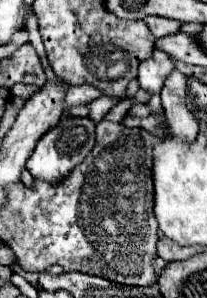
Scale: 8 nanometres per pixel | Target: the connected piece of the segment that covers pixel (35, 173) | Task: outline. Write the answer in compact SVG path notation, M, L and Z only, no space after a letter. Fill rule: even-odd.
M64 115L60 119L60 123L56 127L52 127L36 145L32 157L26 163L26 169L32 173L32 177L36 179L44 179L48 183L56 183L62 177L66 177L70 173L70 169L74 169L76 165L80 165L80 161L84 161L86 153L92 151L94 145L94 123L90 119L76 119L76 117L68 117Z

